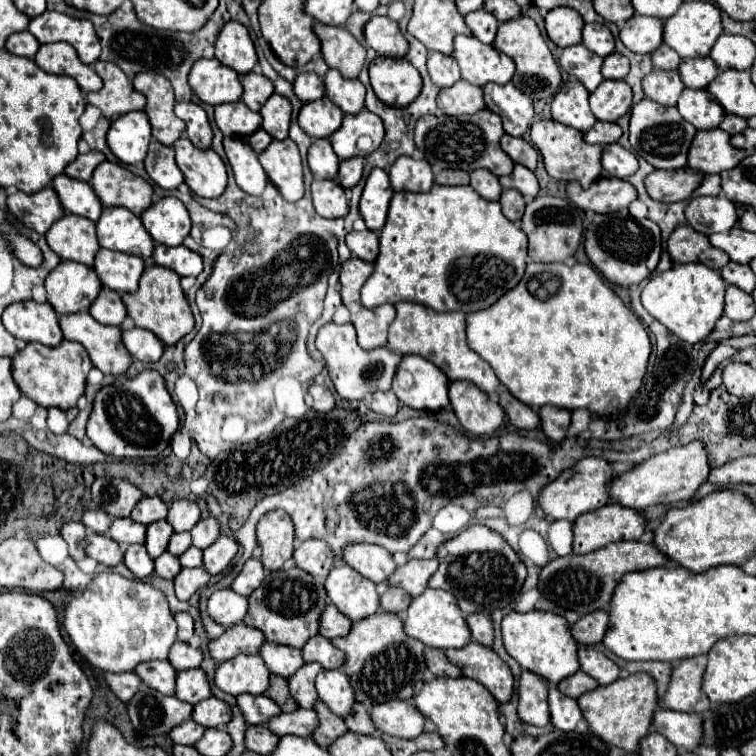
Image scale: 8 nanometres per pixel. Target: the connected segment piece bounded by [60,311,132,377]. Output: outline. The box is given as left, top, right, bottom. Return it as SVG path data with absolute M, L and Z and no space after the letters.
M88 311L60 317L64 339L78 341L86 347L92 365L104 375L124 375L132 363L132 355L120 341L120 327L100 325Z

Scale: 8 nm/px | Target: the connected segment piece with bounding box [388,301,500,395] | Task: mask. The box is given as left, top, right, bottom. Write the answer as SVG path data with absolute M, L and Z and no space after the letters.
M396 303L396 319L388 329L388 345L400 355L420 355L432 361L450 381L466 379L486 393L494 393L500 385L492 367L466 345L466 315L464 313L436 313L418 303Z

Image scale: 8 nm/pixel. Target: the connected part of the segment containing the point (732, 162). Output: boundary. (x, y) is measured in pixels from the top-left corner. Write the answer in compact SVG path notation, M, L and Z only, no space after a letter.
M710 129L696 133L688 153L688 163L696 171L714 175L736 167L746 155L746 151L730 145L730 135L726 131Z

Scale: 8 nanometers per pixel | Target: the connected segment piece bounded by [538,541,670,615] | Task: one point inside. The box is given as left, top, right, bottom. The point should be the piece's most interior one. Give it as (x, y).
(584, 583)

